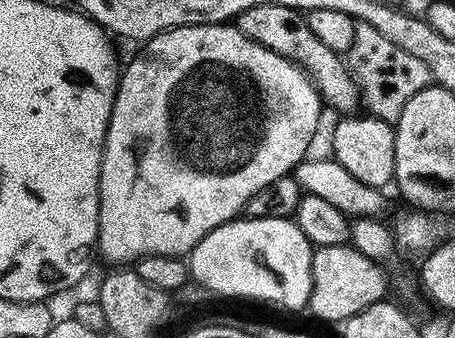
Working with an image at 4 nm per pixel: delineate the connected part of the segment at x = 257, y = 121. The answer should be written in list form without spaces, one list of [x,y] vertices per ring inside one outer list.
[[[234,24],[174,27],[145,41],[142,48],[144,51],[125,70],[123,67],[119,75],[116,99],[104,137],[104,155],[100,161],[100,221],[96,229],[96,246],[106,261],[116,262],[112,264],[132,264],[145,254],[187,255],[214,228],[233,221],[254,192],[262,192],[266,184],[289,177],[305,161],[309,153],[308,141],[320,126],[322,99],[304,69],[278,56],[278,52],[270,52],[270,48],[252,42]]]

